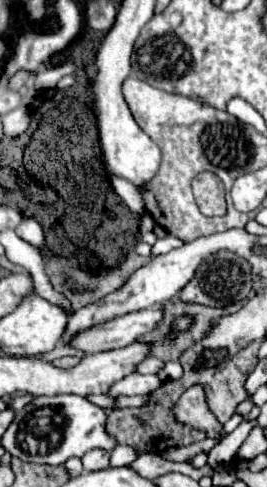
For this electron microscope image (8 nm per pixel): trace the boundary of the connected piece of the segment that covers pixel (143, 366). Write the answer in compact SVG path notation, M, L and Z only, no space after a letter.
M145 358L143 362L137 364L135 372L139 372L139 374L157 374L161 370L161 366L163 366L161 360L157 360L157 358Z

